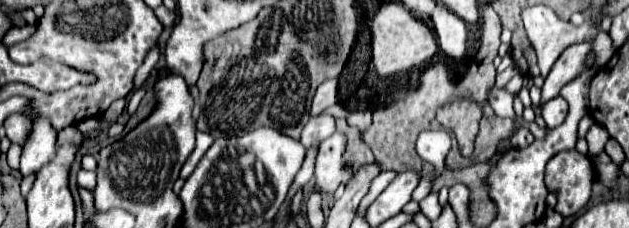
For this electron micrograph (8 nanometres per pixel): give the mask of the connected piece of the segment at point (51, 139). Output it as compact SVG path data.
M37 122L37 126L33 126L33 134L31 134L33 142L29 146L25 146L23 156L21 156L21 174L29 176L39 172L41 166L49 162L49 158L53 158L55 154L55 142L57 142L57 134L53 134L53 130L49 130L49 126L45 126L45 122Z

